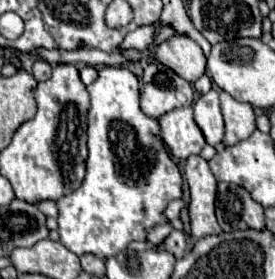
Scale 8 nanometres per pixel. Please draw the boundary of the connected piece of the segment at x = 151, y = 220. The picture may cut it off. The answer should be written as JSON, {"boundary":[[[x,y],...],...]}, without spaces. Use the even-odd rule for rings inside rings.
{"boundary":[[[102,67],[98,79],[88,85],[90,111],[88,111],[88,159],[86,177],[80,189],[58,201],[58,233],[60,241],[76,255],[94,253],[108,259],[128,247],[130,241],[144,241],[146,229],[168,223],[162,209],[172,199],[182,197],[182,175],[162,145],[156,119],[140,111],[138,79],[126,67]]]}

